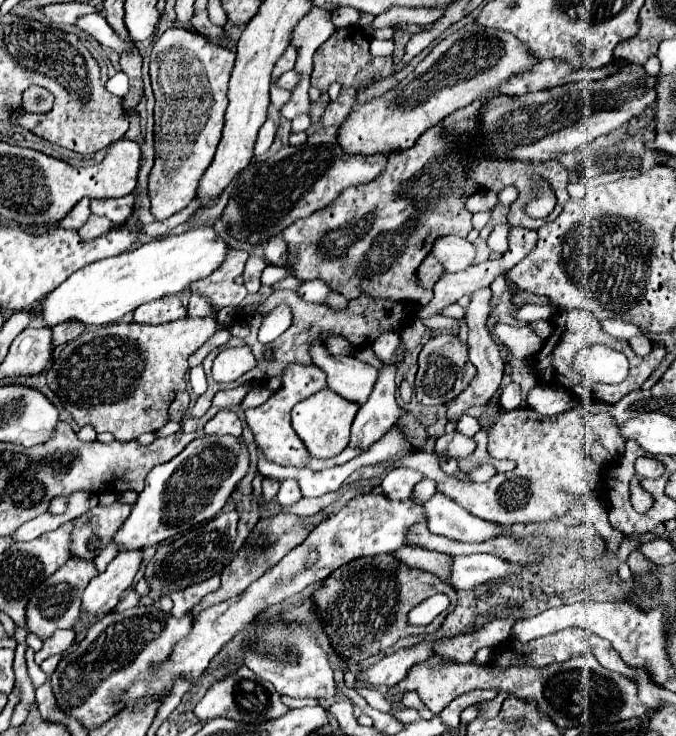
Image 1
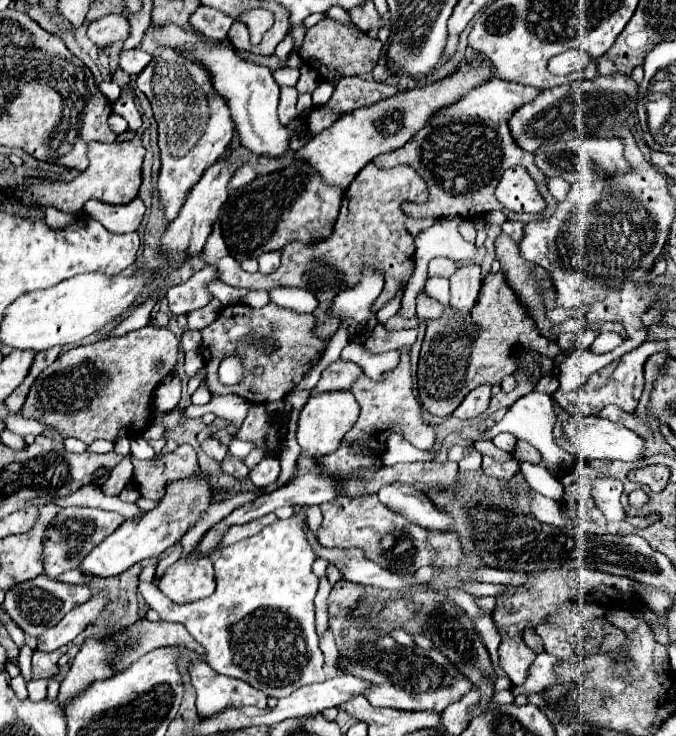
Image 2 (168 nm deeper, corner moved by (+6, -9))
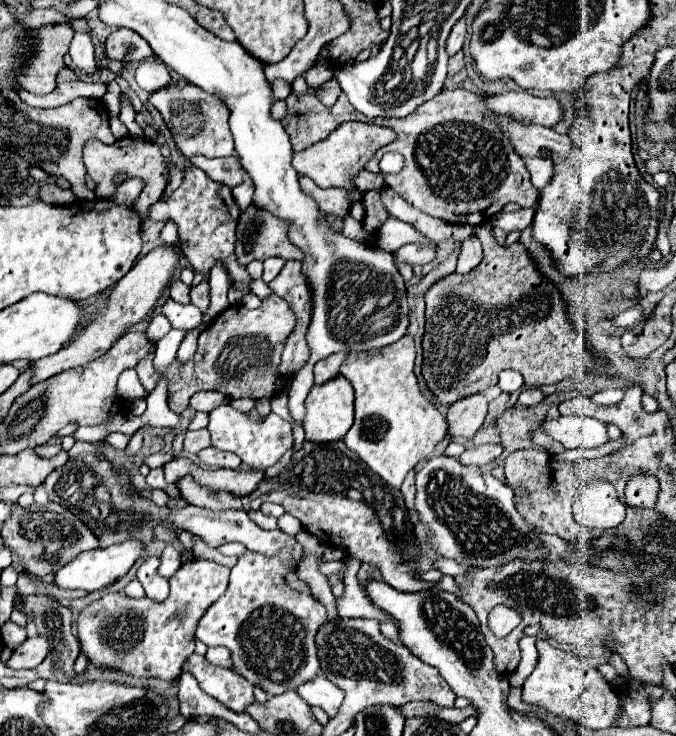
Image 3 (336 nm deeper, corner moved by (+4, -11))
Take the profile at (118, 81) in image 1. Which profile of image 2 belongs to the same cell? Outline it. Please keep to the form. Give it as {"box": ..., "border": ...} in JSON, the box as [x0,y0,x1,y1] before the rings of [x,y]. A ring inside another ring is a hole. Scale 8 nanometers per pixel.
{"box":[98,81,121,102],"border":[[[113,81],[102,82],[101,84],[99,84],[98,87],[103,93],[103,95],[111,102],[113,102],[120,96],[121,89]]]}

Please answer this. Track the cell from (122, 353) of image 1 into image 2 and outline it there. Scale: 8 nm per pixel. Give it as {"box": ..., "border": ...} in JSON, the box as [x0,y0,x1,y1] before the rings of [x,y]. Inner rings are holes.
{"box":[21,326,177,444],"border":[[[155,326],[71,348],[37,376],[21,414],[51,424],[63,438],[73,436],[85,444],[97,438],[109,442],[139,438],[153,424],[155,388],[165,376],[175,372],[177,358],[175,334]]]}

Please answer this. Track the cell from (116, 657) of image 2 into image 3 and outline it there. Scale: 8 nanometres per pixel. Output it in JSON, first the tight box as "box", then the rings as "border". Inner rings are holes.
{"box":[205,648,233,668],"border":[[[209,648],[205,658],[211,662],[211,664],[217,664],[217,666],[225,666],[225,668],[231,668],[233,666],[233,660],[231,660],[231,652],[227,648]]]}

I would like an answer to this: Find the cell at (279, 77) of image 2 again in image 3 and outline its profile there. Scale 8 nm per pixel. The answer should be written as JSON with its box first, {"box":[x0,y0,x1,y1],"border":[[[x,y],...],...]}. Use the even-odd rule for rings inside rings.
{"box":[305,64,333,86],"border":[[[315,64],[315,66],[307,72],[307,78],[305,78],[305,80],[307,80],[309,86],[319,86],[319,84],[331,80],[331,78],[333,78],[333,70],[331,70],[331,68],[321,66],[321,64]]]}

